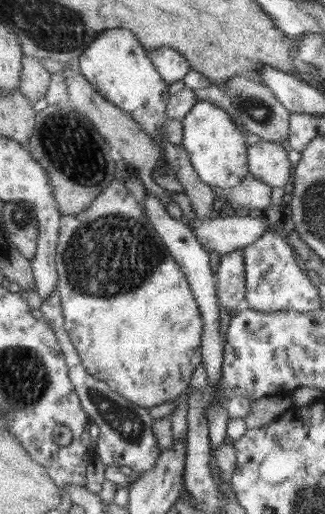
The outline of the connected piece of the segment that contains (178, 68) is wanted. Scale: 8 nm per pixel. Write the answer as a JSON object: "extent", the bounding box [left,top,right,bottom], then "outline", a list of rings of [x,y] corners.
{"extent":[145,48,190,84],"outline":[[[172,48],[148,49],[145,54],[166,84],[182,80],[190,70],[188,62]]]}

